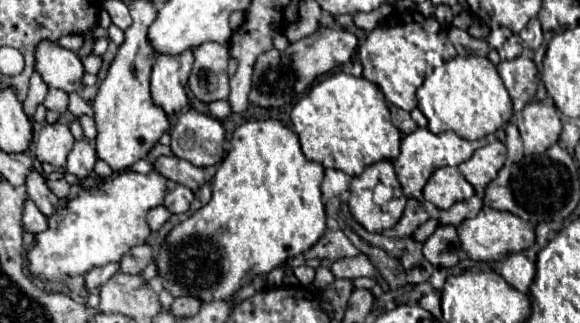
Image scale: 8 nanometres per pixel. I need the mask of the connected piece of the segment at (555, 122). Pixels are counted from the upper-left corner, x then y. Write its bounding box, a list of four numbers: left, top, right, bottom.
[522,101,562,155]

